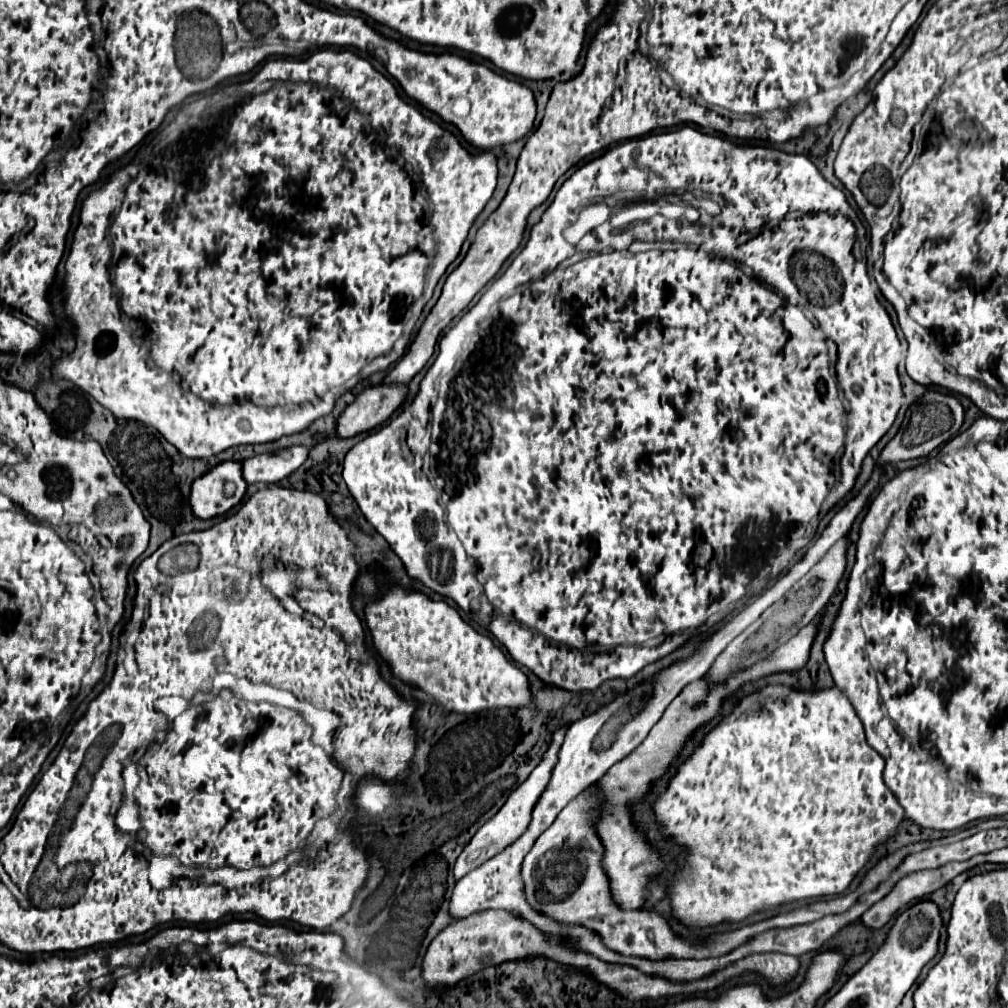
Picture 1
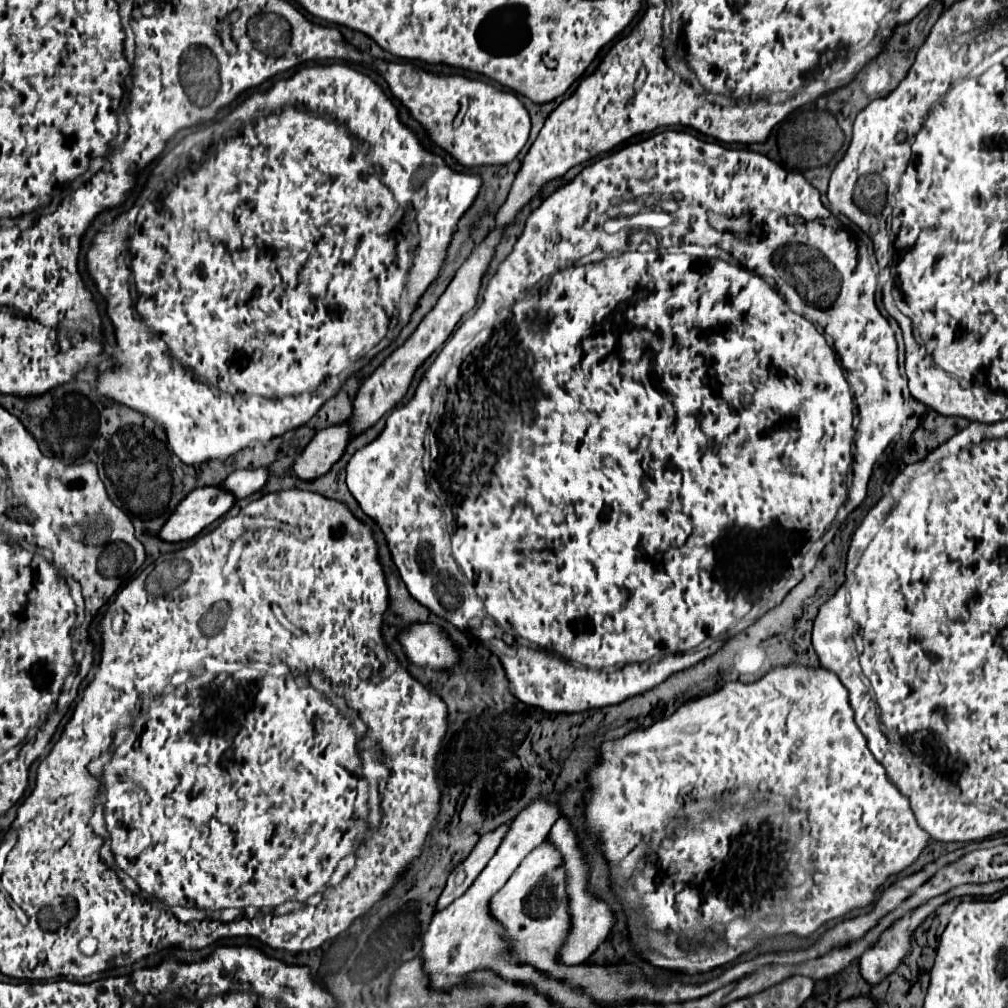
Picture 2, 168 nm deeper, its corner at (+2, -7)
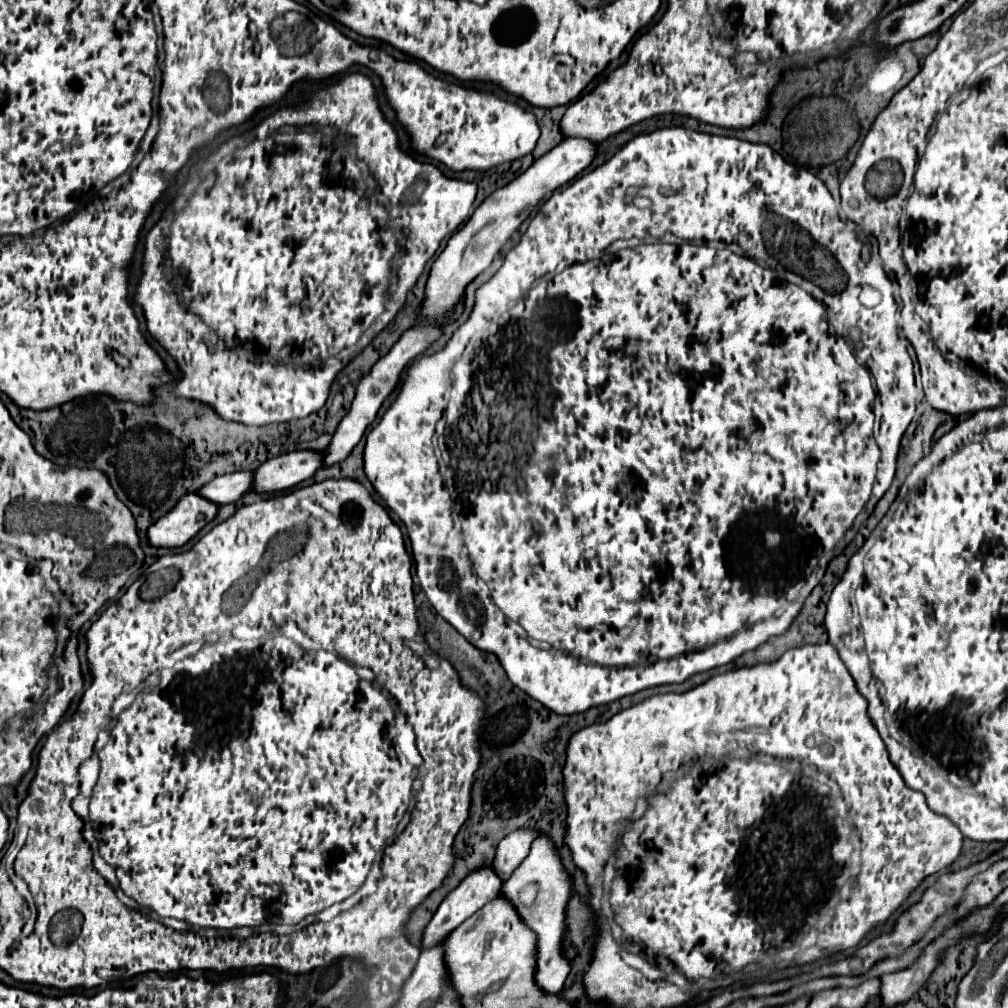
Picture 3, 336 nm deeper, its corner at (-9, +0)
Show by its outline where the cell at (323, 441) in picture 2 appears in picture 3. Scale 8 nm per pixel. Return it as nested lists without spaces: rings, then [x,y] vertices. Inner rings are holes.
[[[294,451],[288,455],[280,455],[258,467],[252,489],[260,493],[290,489],[296,483],[310,479],[322,467],[324,467],[322,451]]]

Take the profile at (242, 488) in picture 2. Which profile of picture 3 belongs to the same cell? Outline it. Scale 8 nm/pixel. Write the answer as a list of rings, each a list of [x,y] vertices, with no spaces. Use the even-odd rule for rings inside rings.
[[[238,471],[212,479],[212,483],[206,483],[198,493],[218,505],[226,505],[238,501],[246,491],[252,489],[252,485],[254,471]]]

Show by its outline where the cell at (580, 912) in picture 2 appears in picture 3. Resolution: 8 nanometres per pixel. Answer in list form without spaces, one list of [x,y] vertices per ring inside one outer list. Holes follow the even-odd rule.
[[[536,839],[536,843],[532,843],[530,855],[512,873],[512,877],[504,881],[500,889],[502,895],[506,895],[514,903],[524,923],[538,933],[536,983],[548,993],[558,993],[564,985],[564,979],[568,977],[568,959],[560,955],[560,935],[564,935],[564,911],[570,901],[572,887],[572,877],[566,873],[562,865],[560,851],[552,847],[552,839]]]

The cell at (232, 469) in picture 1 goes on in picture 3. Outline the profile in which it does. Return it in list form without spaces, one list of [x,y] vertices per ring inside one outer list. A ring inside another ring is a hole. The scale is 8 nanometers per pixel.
[[[198,493],[184,495],[180,503],[160,517],[150,529],[148,537],[154,547],[182,547],[218,513],[218,505]]]

